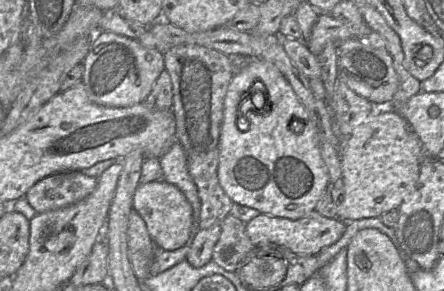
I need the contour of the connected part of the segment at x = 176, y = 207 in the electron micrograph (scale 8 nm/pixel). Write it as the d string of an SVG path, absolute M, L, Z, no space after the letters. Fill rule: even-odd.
M164 179L139 184L133 196L132 207L145 222L148 233L159 250L174 251L192 241L192 231L196 231L192 206L175 185Z

